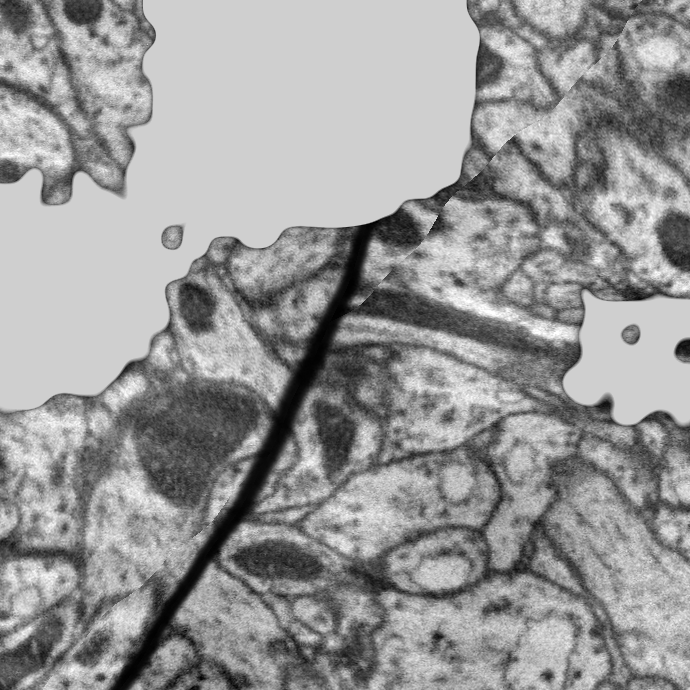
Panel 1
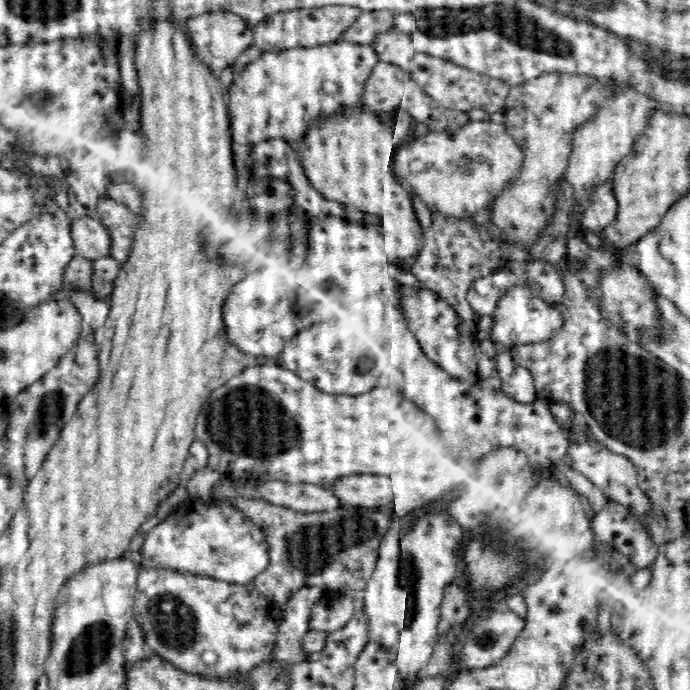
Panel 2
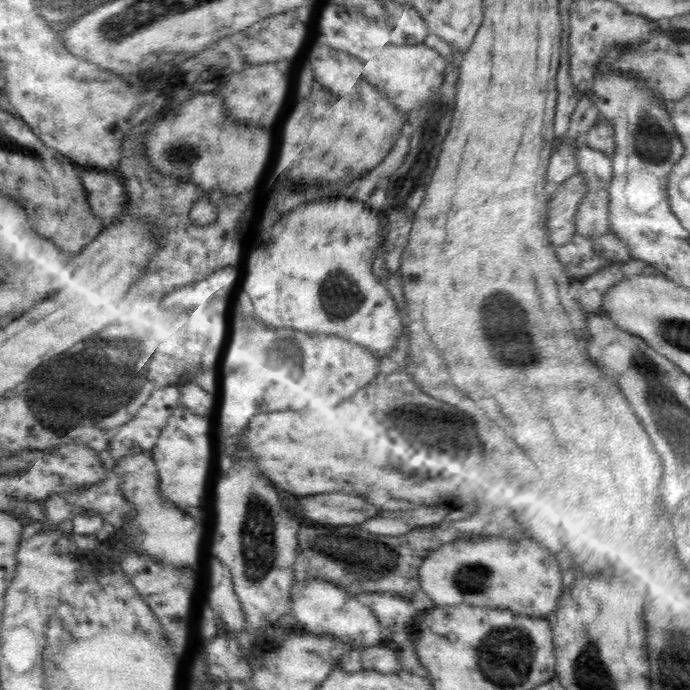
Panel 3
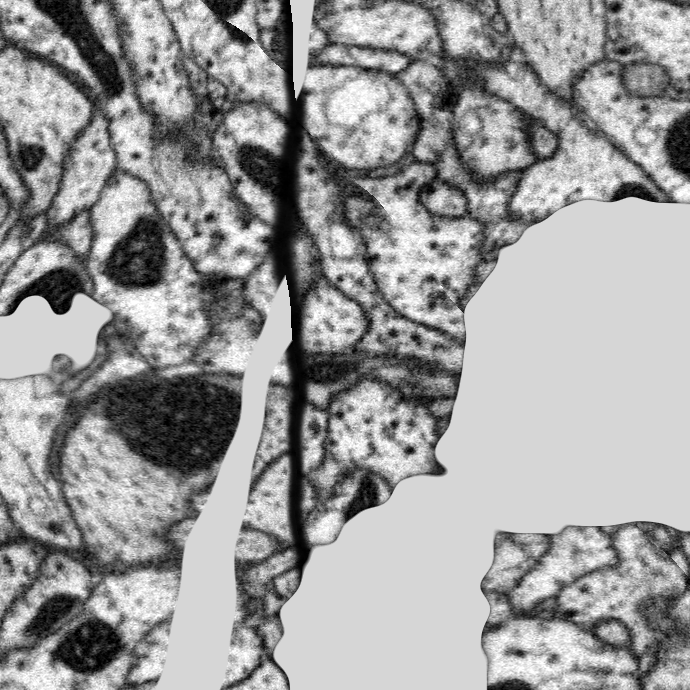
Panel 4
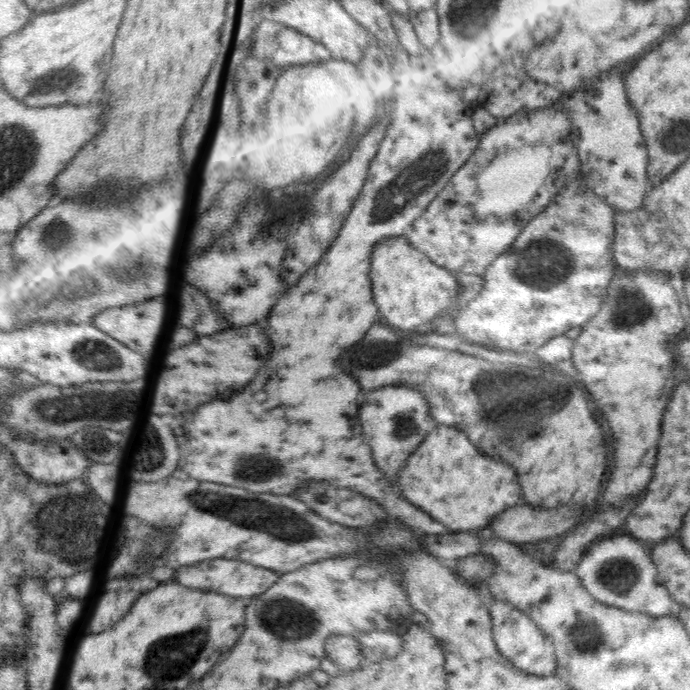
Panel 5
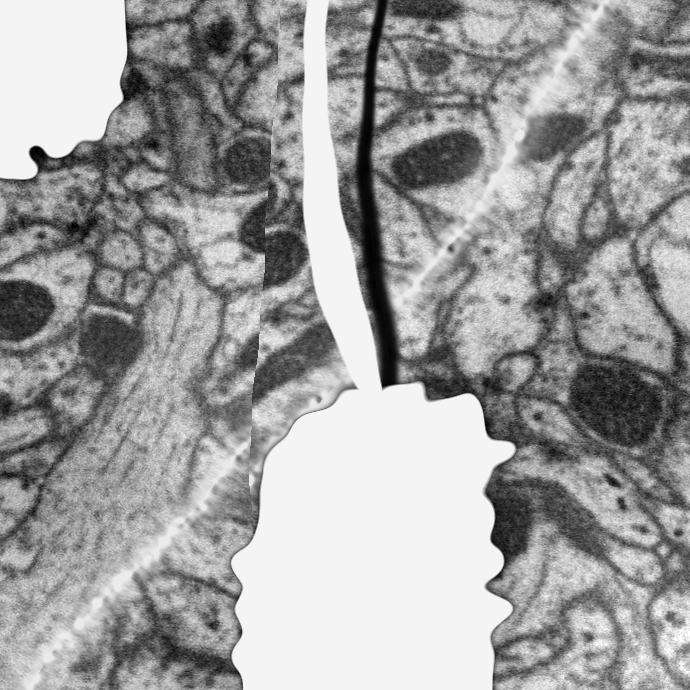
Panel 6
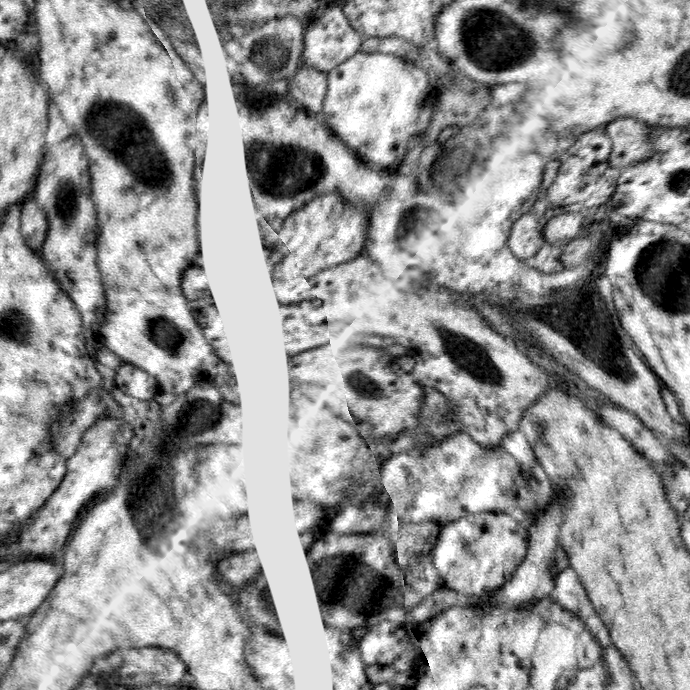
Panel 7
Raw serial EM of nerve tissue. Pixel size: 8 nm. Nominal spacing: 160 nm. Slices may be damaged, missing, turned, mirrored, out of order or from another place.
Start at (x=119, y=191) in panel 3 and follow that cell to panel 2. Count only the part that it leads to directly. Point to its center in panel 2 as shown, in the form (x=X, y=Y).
(x=602, y=207)

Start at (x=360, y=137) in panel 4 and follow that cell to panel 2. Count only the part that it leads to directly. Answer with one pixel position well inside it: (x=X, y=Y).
(x=279, y=95)

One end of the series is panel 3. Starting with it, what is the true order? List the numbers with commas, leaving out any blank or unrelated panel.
3, 2, 6, 7, 1, 4, 5

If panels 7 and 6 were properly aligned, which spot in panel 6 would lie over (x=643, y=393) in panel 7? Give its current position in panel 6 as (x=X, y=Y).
(x=70, y=398)

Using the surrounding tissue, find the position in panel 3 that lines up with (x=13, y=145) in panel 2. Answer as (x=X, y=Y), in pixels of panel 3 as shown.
(x=656, y=130)

